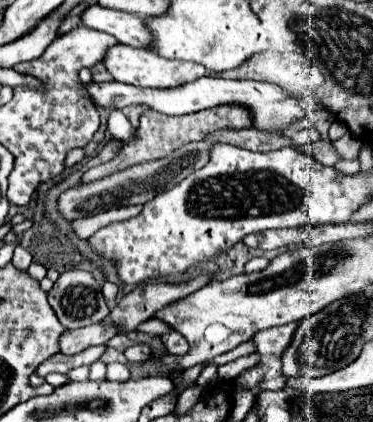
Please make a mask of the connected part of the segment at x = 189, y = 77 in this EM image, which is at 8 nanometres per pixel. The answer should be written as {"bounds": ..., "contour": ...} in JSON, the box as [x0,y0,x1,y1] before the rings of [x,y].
{"bounds":[103,44,207,88],"contour":[[[117,44],[117,48],[111,48],[107,52],[103,64],[107,66],[109,74],[123,84],[131,84],[137,88],[177,88],[187,82],[193,82],[201,76],[207,74],[207,70],[201,64],[191,64],[191,62],[181,62],[181,60],[167,60],[159,56],[157,52],[151,52],[147,48],[131,48],[125,44]]]}

